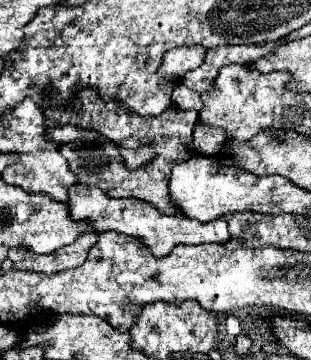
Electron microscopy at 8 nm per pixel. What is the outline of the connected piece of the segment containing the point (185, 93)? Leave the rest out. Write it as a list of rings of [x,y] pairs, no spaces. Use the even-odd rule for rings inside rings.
[[[178,84],[172,92],[172,102],[182,108],[182,110],[200,110],[202,108],[202,98],[198,92],[192,92],[190,88],[186,88],[184,84]]]

